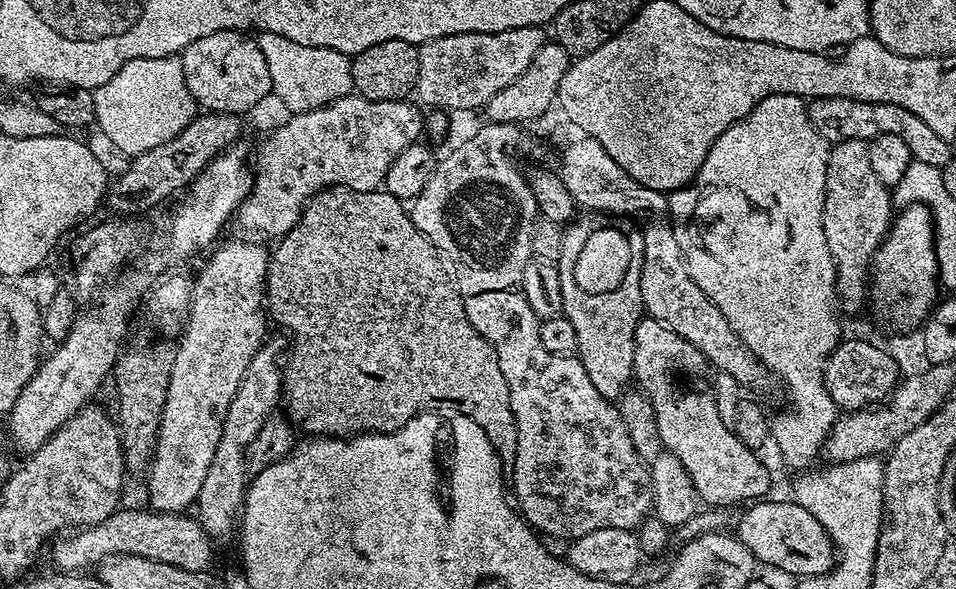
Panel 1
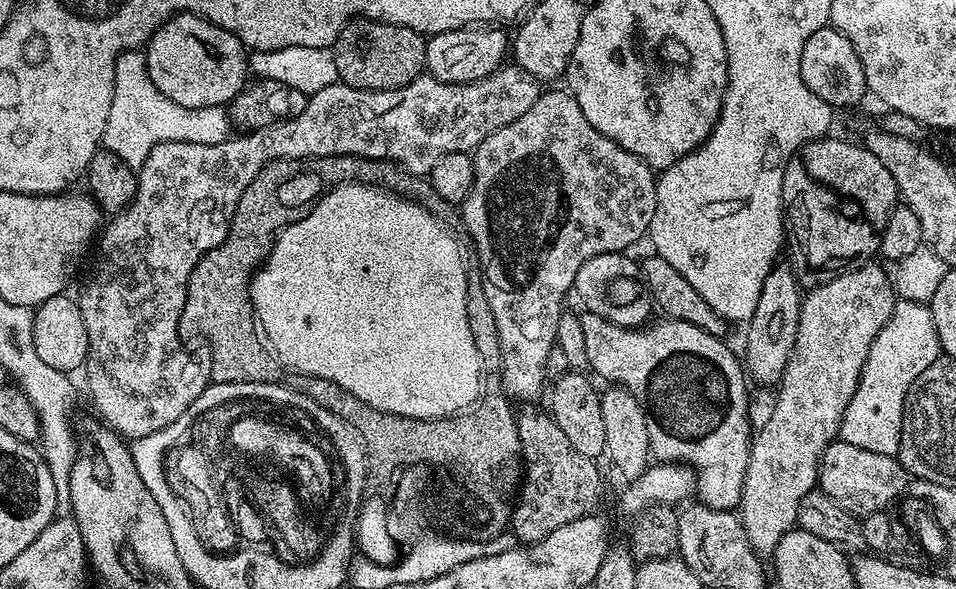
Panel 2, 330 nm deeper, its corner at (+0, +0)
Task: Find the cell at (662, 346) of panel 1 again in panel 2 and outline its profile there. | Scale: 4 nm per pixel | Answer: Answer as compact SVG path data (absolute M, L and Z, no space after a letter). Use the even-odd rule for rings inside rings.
M587 310L581 311L579 317L583 333L586 336L586 354L588 355L587 367L596 371L602 379L612 380L608 382L611 382L613 385L622 385L622 387L632 394L641 404L641 408L645 412L651 455L655 457L657 461L684 464L693 469L696 475L696 489L694 492L698 497L699 503L706 505L707 508L735 509L737 505L739 505L742 486L746 478L746 462L748 461L748 445L750 443L750 428L748 432L748 388L744 385L746 372L742 367L741 361L738 359L737 353L735 356L735 354L723 344L725 341L721 339L721 337L711 336L710 333L706 330L702 330L698 326L690 326L690 322L660 318L657 324L648 322L643 326L637 326L635 328L623 328Z

